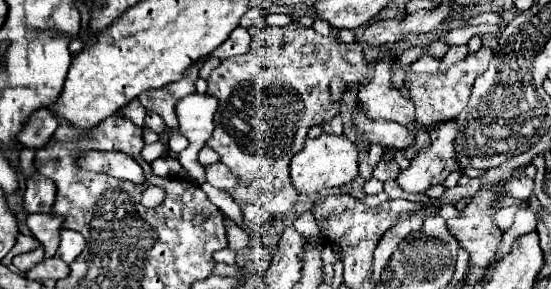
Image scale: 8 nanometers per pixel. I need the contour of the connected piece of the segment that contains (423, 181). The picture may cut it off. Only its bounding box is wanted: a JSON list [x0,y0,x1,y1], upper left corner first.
[397,120,461,192]

